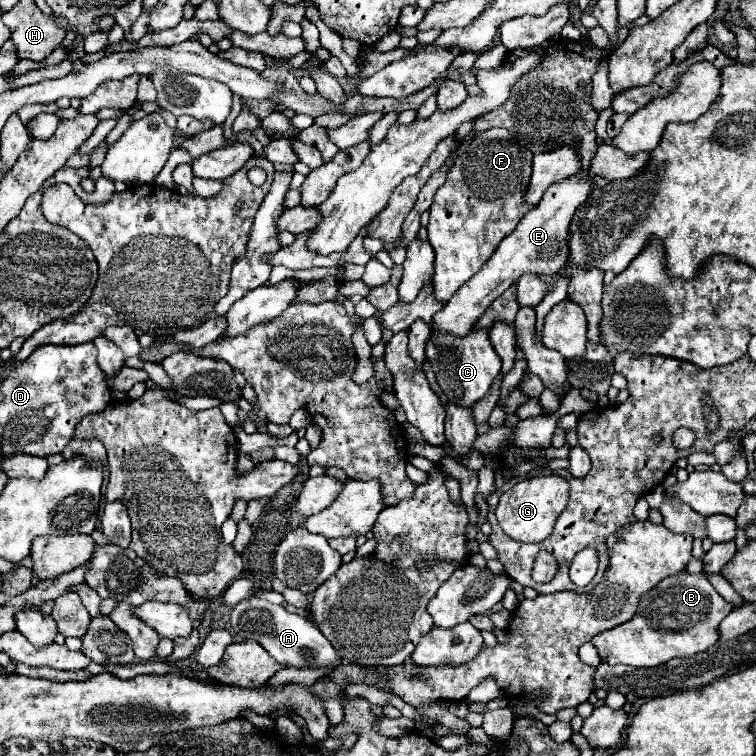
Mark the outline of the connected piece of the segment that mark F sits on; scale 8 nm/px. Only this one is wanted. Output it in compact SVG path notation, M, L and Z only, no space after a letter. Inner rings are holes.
M488 129L480 137L474 137L468 145L468 151L456 159L454 167L448 173L446 183L436 191L434 203L430 207L430 223L428 223L428 243L434 249L434 297L438 303L446 305L448 299L474 275L480 267L494 255L498 243L508 237L520 223L520 219L532 209L532 205L524 203L522 197L526 193L528 181L532 173L532 151L522 147L514 135L504 129Z

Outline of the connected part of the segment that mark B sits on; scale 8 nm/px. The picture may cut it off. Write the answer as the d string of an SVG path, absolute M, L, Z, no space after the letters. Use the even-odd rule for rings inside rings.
M682 571L680 575L668 577L658 587L648 591L642 597L636 617L632 621L628 621L620 627L614 627L612 631L604 631L602 635L594 635L592 645L598 649L598 657L608 665L624 663L624 665L632 665L632 667L656 667L674 657L692 657L696 653L706 651L708 647L712 647L718 641L718 623L728 615L728 605L730 603L710 585L706 575L702 575L702 573L688 575L686 571ZM664 623L688 623L688 627L666 629Z

